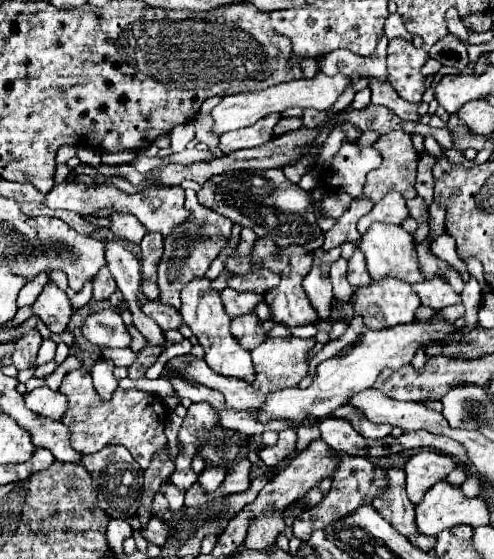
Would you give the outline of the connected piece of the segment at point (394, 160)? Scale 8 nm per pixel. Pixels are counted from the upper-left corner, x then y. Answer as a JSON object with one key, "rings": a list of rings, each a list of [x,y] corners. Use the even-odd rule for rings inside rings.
{"rings":[[[393,130],[385,136],[379,136],[379,140],[373,144],[375,150],[379,150],[379,154],[383,156],[383,164],[369,172],[369,178],[365,182],[365,188],[363,188],[363,194],[359,198],[367,198],[371,202],[379,202],[387,192],[391,190],[397,190],[403,194],[405,200],[409,198],[415,198],[417,192],[415,192],[415,174],[417,174],[417,164],[419,164],[419,154],[415,152],[413,144],[411,144],[411,136],[403,130]]]}

